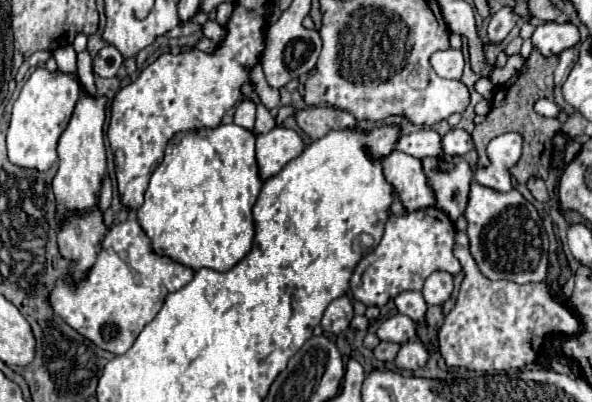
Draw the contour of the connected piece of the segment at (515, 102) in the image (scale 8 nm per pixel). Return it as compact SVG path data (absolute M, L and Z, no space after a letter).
M534 49L532 55L530 55L530 59L516 73L518 77L514 77L508 83L496 87L496 95L492 99L492 111L486 115L486 119L480 125L474 127L474 133L472 133L474 147L478 151L478 161L476 161L478 167L486 167L488 165L488 161L486 161L486 145L488 145L490 139L494 139L494 137L498 137L500 133L506 133L506 131L520 131L522 137L524 137L524 151L522 151L520 161L512 167L512 177L518 183L526 183L530 177L542 177L542 179L546 179L548 167L550 167L550 155L552 155L552 137L554 137L554 133L560 131L560 121L538 115L532 105L534 105L536 99L552 95L556 65L558 65L558 57L556 55L542 57Z

